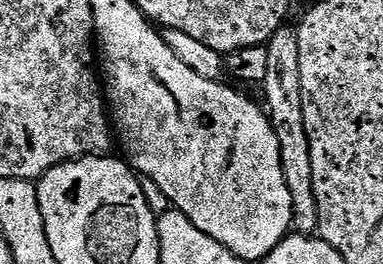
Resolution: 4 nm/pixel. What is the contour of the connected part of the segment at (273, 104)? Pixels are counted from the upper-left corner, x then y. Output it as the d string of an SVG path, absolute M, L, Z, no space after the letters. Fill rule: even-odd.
M290 25L279 27L266 49L269 65L261 84L264 91L262 102L273 125L273 133L277 133L277 145L281 145L281 169L285 173L285 185L289 185L289 197L293 197L293 227L302 235L314 236L319 229L319 210L317 197L313 197L313 153L309 153L309 133L305 133L305 109L301 105L301 48L297 45L296 28Z

